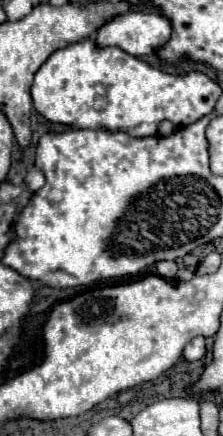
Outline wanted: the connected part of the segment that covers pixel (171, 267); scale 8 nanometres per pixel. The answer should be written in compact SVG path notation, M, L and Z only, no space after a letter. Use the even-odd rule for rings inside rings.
M158 262L156 270L158 270L158 276L162 276L166 280L174 280L178 266L176 266L176 262Z

